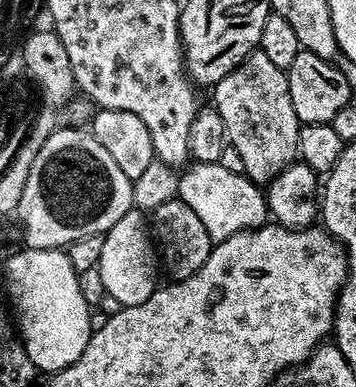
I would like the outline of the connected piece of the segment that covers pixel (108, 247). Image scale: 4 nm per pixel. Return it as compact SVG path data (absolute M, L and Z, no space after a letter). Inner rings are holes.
M134 207L111 227L103 236L103 255L99 255L97 268L103 279L106 293L114 299L119 299L123 306L138 305L159 288L157 269L159 273L159 253L151 236L151 225L146 214Z

